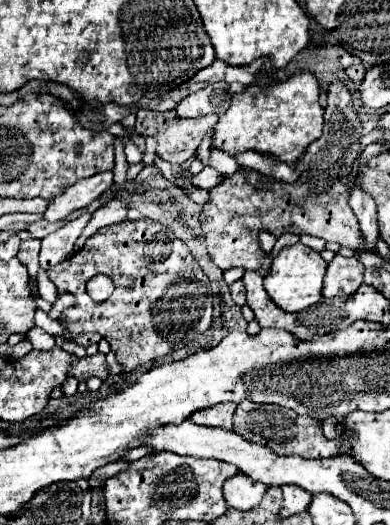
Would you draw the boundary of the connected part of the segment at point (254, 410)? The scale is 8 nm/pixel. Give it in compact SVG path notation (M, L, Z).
M241 401L233 415L233 429L239 435L243 435L247 441L265 445L277 455L301 455L307 459L323 459L323 457L337 455L337 443L323 437L319 423L307 415L297 415L291 409L273 407L273 405L257 405L253 401Z

